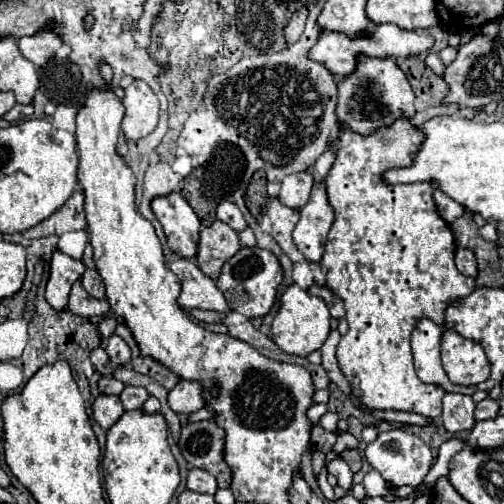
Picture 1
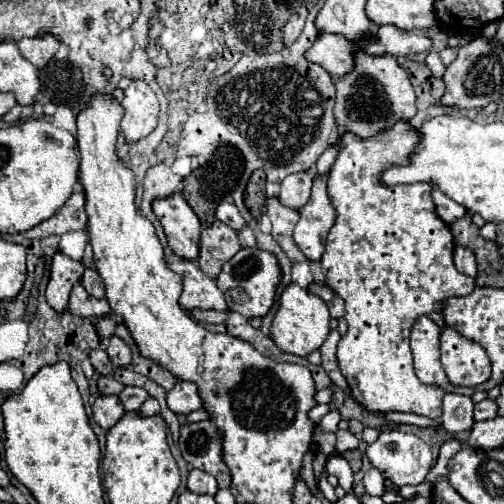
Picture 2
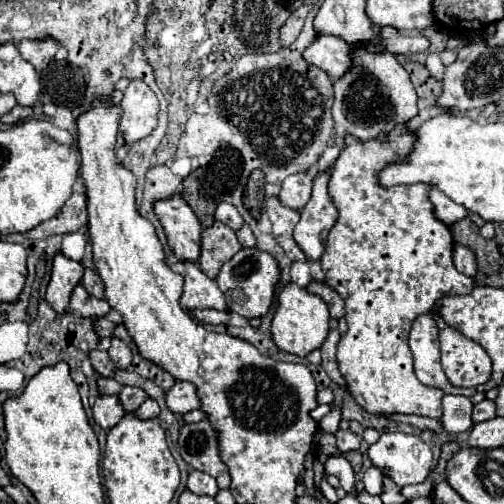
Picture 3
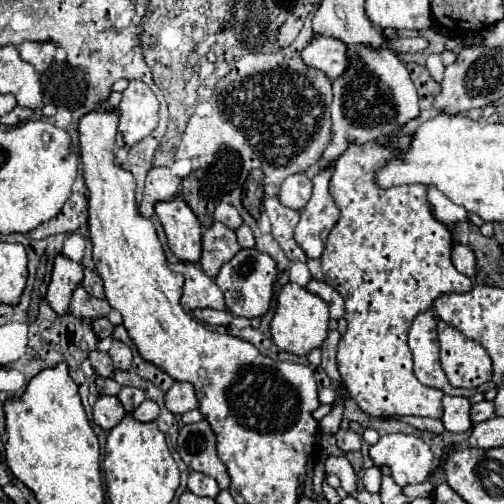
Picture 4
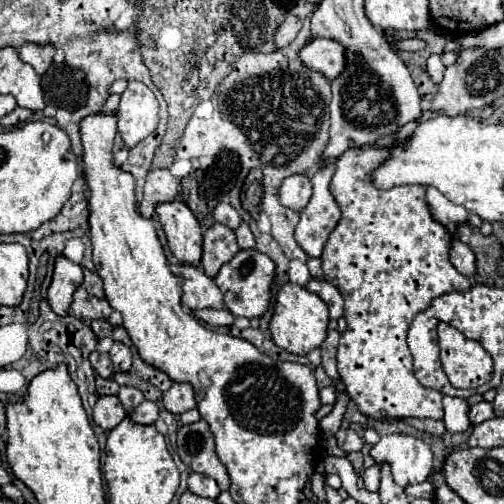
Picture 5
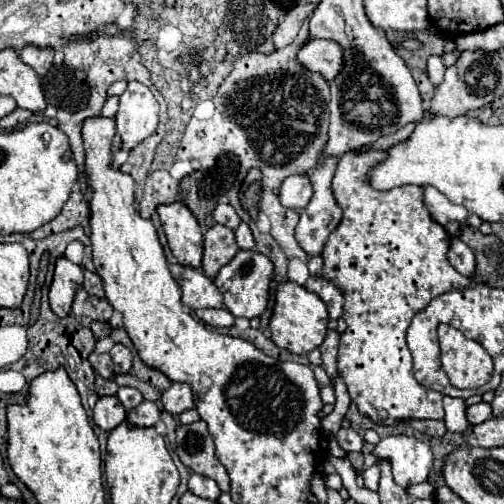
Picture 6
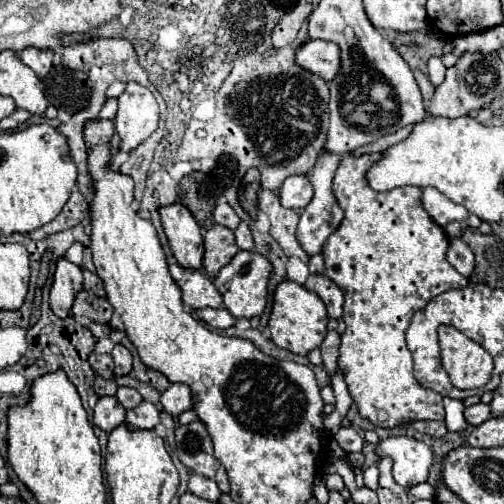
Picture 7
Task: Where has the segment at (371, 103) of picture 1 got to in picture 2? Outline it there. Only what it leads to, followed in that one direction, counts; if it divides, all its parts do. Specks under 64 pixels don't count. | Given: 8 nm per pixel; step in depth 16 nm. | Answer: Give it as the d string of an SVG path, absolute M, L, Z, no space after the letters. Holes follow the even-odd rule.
M356 54L354 70L336 82L336 124L338 132L354 132L358 136L374 136L380 130L392 128L398 120L410 120L416 114L416 94L408 74L398 66L394 56L368 56Z

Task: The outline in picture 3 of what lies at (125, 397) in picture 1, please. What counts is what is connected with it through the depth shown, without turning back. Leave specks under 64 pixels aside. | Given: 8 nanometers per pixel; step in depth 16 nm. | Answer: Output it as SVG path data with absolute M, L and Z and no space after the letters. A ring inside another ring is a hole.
M124 386L122 392L118 394L122 406L126 412L134 412L136 408L140 408L140 404L148 398L148 394L142 388L134 388L134 386Z

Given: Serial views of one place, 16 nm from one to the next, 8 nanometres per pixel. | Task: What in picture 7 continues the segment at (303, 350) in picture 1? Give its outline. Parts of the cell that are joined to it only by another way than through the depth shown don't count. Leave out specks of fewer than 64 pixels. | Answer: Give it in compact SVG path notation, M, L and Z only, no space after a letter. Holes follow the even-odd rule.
M284 280L278 284L274 292L274 306L272 306L272 316L270 316L270 332L272 332L272 342L280 348L286 348L294 354L306 356L310 350L318 348L326 336L326 324L328 324L328 312L324 308L324 302L304 286Z

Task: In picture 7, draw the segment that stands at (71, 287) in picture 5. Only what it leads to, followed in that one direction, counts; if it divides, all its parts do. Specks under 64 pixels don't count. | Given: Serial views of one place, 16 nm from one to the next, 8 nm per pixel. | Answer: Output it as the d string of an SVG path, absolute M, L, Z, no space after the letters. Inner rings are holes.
M60 258L56 262L54 282L50 288L50 306L58 318L66 318L70 314L78 290L82 290L82 268L66 258Z

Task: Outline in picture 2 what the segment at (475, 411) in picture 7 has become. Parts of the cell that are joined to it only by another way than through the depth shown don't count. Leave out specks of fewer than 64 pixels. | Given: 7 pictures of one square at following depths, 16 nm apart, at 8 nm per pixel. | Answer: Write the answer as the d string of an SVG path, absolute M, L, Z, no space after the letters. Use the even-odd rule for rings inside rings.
M482 400L480 404L476 404L476 412L474 412L474 420L480 422L480 420L490 420L490 418L496 418L496 410L498 410L498 404L496 400Z

